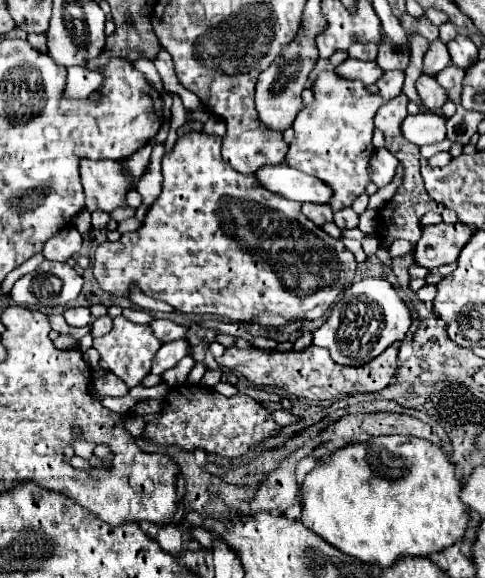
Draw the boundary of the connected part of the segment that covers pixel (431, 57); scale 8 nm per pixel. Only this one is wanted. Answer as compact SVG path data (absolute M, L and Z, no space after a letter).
M436 39L436 41L430 43L430 49L424 55L424 69L422 69L422 73L436 77L450 63L452 61L450 61L450 55L448 55L448 47L442 45L440 39Z

